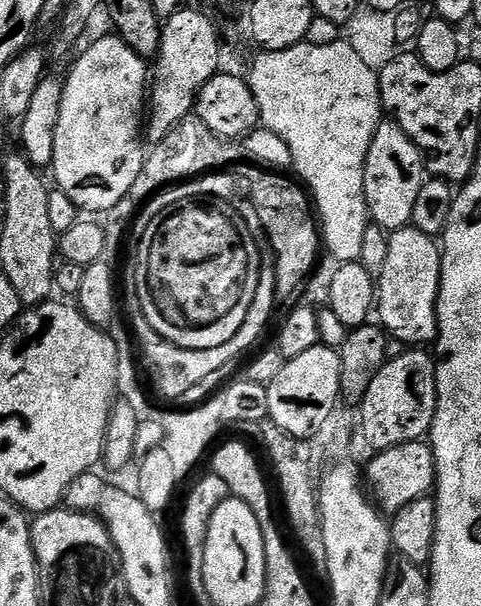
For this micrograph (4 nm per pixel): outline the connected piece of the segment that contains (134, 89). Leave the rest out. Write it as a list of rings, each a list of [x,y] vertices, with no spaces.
[[[116,34],[110,36],[102,36],[95,44],[90,44],[82,52],[82,57],[74,64],[74,69],[67,75],[64,80],[62,89],[62,105],[60,106],[60,118],[57,126],[54,127],[54,137],[56,138],[56,154],[52,165],[52,173],[54,172],[54,180],[57,191],[68,194],[68,198],[72,198],[72,202],[79,210],[86,214],[98,214],[94,212],[102,212],[108,214],[120,202],[120,198],[124,198],[132,190],[132,182],[136,182],[136,178],[140,178],[140,170],[144,166],[147,153],[142,152],[142,136],[144,140],[144,128],[142,132],[142,103],[148,100],[148,68],[146,72],[147,61],[143,57],[134,53],[127,44],[122,41]]]

